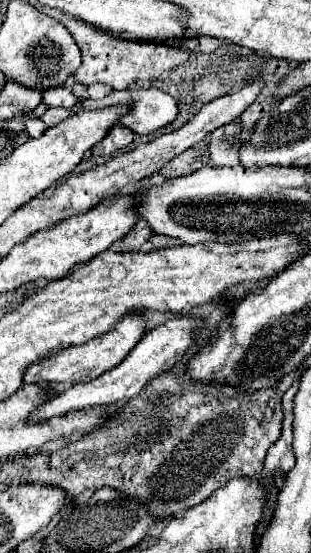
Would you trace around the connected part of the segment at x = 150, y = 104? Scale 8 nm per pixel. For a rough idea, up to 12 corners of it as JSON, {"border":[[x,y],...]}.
{"border":[[158,88],[112,92],[82,108],[130,106],[120,120],[140,136],[168,126],[178,102]]}

